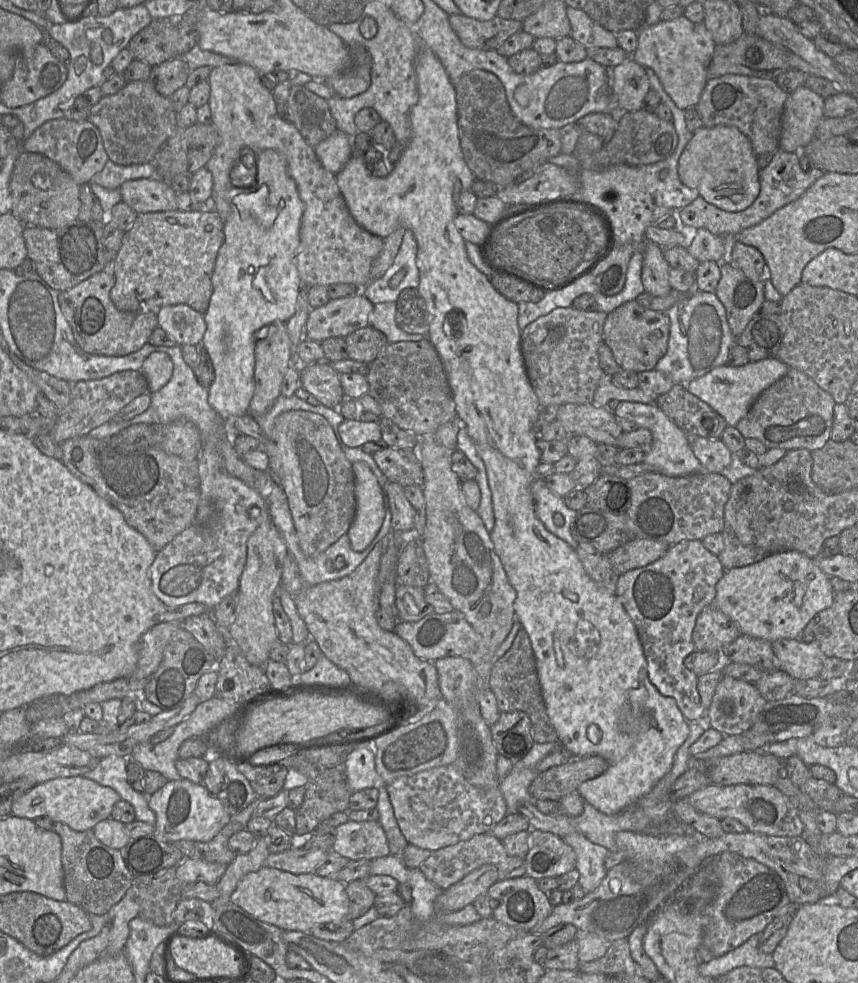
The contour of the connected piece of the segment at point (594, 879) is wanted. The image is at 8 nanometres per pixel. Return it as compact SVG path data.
M580 832L569 834L562 839L577 856L578 884L586 893L596 890L607 875L605 861L612 852L592 843Z

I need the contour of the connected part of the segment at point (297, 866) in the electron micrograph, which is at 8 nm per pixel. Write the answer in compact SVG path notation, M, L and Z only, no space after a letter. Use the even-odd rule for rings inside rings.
M291 847L281 853L270 853L265 865L292 874L313 873L329 851Z

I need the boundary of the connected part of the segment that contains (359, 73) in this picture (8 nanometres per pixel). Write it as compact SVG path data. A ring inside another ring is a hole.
M347 44L351 56L351 66L346 71L321 78L332 91L333 96L351 98L365 92L371 83L372 58L359 44Z

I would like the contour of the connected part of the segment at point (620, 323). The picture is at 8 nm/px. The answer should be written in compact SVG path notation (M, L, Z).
M635 300L608 313L604 322L603 341L610 347L615 361L623 369L640 373L656 367L668 348L670 320L666 312L650 310Z

